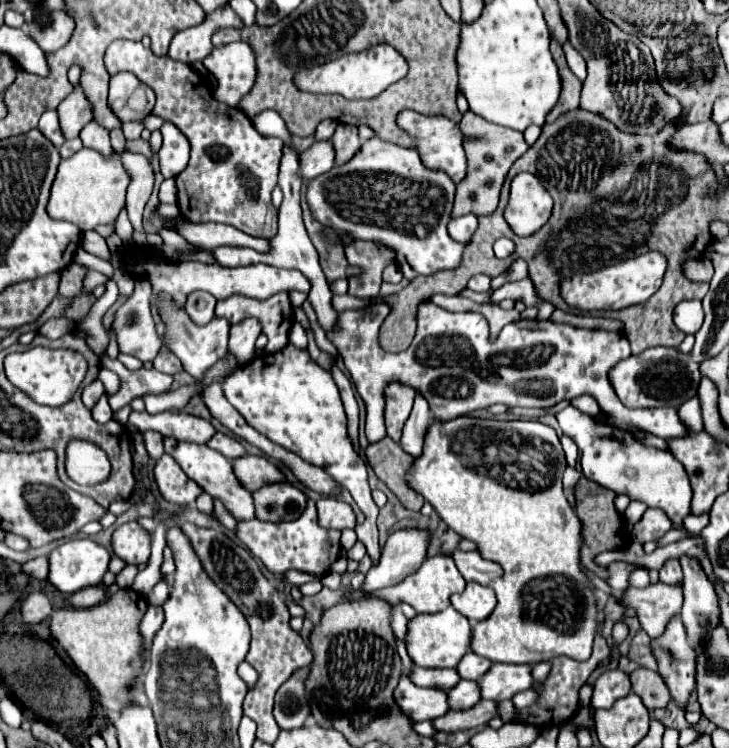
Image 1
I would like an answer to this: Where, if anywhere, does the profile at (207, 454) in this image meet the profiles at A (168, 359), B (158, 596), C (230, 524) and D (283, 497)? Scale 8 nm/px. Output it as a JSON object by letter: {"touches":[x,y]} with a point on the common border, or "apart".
{"A":"apart","B":"apart","C":{"touches":[226,509]},"D":{"touches":[254,504]}}

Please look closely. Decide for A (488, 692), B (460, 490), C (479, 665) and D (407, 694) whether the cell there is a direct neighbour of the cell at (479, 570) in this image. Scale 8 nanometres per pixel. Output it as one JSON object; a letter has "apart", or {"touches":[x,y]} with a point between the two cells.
{"A":"apart","B":{"touches":[492,562]},"C":"apart","D":"apart"}

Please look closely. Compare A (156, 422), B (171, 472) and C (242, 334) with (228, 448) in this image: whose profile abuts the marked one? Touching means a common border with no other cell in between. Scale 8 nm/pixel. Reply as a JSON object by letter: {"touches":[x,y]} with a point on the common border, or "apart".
{"A":{"touches":[211,437]},"B":"apart","C":"apart"}

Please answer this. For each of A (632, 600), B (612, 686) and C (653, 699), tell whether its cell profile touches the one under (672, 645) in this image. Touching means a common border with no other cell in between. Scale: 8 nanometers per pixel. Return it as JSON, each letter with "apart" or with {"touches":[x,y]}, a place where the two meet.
{"A":{"touches":[665,628]},"B":"apart","C":{"touches":[666,684]}}

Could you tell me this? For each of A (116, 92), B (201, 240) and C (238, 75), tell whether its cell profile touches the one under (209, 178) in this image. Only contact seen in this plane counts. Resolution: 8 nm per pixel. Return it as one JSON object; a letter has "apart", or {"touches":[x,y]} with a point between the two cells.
{"A":{"touches":[142,82]},"B":{"touches":[224,224]},"C":{"touches":[223,102]}}

